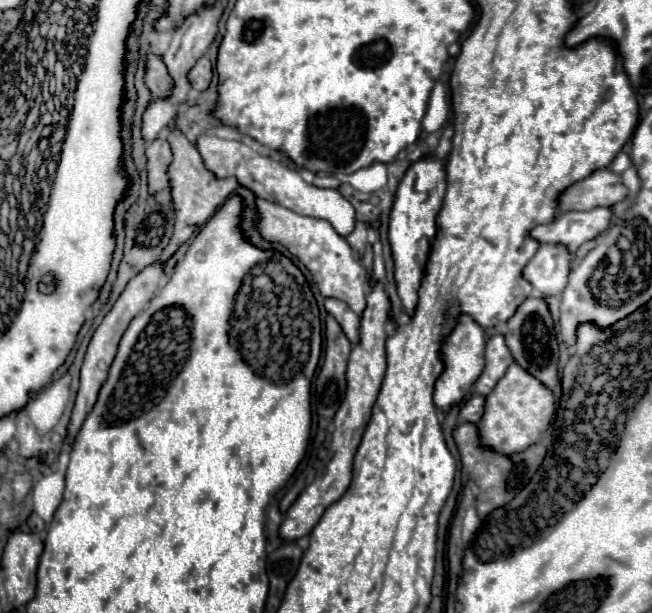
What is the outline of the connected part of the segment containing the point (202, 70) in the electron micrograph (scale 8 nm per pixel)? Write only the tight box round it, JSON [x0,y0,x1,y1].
[188,57,212,91]

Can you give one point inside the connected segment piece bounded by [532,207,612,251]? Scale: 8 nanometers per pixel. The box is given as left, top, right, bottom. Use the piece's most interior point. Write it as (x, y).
(573, 228)

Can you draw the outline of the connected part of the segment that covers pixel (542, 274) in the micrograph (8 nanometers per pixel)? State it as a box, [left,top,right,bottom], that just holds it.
[524,245,576,297]

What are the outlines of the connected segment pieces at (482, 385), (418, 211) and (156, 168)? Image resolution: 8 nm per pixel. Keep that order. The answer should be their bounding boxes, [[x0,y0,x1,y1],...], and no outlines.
[[474,335,512,395],[388,155,446,315],[146,137,172,195]]

